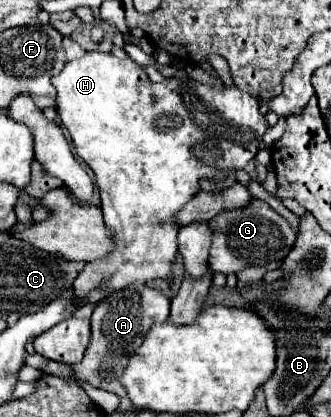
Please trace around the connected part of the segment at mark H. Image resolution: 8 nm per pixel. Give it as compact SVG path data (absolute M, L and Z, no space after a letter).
M85 52L85 56L71 60L65 64L65 68L61 70L61 74L57 74L53 78L53 86L57 88L57 112L59 118L63 122L63 126L69 130L75 152L85 160L85 164L93 170L95 174L95 182L99 188L99 196L101 196L101 208L103 208L103 216L105 216L105 224L107 228L113 232L115 236L115 250L107 256L101 258L97 262L89 262L85 266L85 270L75 278L75 296L77 302L89 302L89 304L99 304L103 302L111 292L123 290L131 284L149 284L153 280L159 278L167 278L171 272L171 266L175 262L177 256L177 232L179 232L179 224L177 224L177 212L201 190L199 180L201 178L215 178L217 172L227 172L227 170L243 170L247 166L249 160L255 158L255 154L259 152L259 144L263 140L263 134L271 128L267 124L267 120L263 118L263 114L259 112L259 100L243 90L239 90L237 86L225 86L223 90L215 90L211 84L201 84L193 78L167 78L161 84L155 84L147 78L145 70L141 66L137 66L131 58L117 58L113 54L107 52Z

